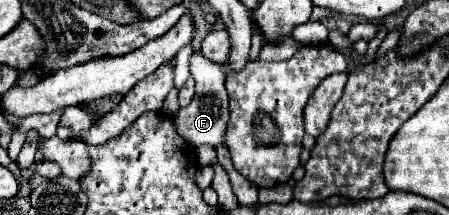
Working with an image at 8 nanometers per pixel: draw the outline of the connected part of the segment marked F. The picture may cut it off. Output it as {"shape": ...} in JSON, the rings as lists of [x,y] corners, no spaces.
{"shape":[[[194,54],[190,58],[190,74],[196,80],[196,96],[192,100],[192,104],[180,108],[174,114],[174,124],[176,130],[180,132],[180,136],[192,144],[192,146],[202,146],[202,144],[210,144],[210,146],[220,146],[224,142],[224,134],[228,128],[228,120],[230,120],[230,108],[228,108],[228,94],[224,88],[224,68],[216,62],[206,60],[202,54]]]}

